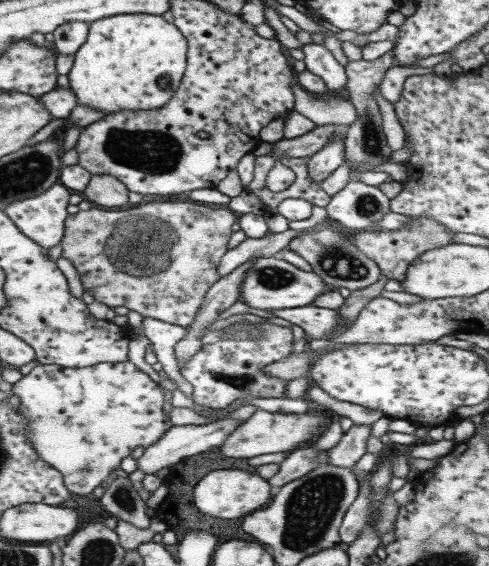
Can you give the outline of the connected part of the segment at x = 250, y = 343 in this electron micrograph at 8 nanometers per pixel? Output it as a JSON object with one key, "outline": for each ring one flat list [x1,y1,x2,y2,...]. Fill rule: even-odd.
{"outline":[[259,322,256,328,261,334,246,339,220,338,205,345,181,365,180,372,185,381,192,385,195,405,207,408,227,408,239,398,285,398,288,382,265,373,263,368,287,358,293,353,293,331,291,328]]}

